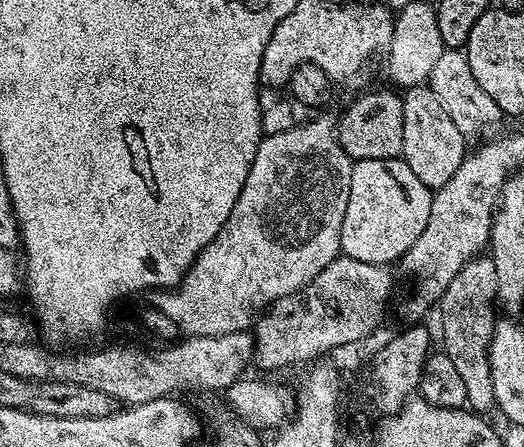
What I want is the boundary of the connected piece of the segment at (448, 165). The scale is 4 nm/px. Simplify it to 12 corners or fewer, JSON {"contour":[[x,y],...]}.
{"contour":[[424,83],[406,87],[401,156],[439,189],[467,138]]}

